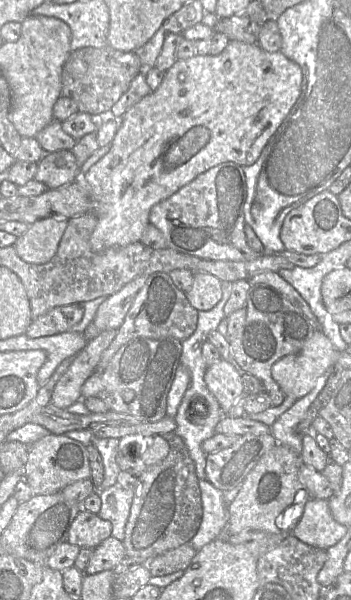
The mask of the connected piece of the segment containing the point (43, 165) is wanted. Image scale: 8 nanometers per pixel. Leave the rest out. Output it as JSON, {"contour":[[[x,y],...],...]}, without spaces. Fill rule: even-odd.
{"contour":[[[71,150],[45,153],[37,163],[34,180],[44,183],[48,189],[65,186],[78,177],[80,166]]]}

